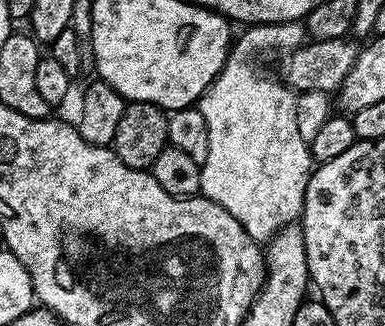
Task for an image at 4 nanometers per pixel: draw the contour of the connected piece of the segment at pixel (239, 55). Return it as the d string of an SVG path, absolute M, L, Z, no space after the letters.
M300 22L295 23L259 23L250 26L241 36L236 36L235 42L232 44L229 52L229 58L225 60L223 69L215 77L213 84L208 87L197 100L195 106L203 113L203 121L207 121L207 141L211 145L211 149L207 149L207 161L201 164L201 195L206 199L215 201L215 205L223 205L223 209L227 209L227 213L231 213L231 217L235 217L235 221L239 221L239 225L243 225L243 229L247 229L247 233L252 239L258 243L265 245L273 238L277 232L282 231L284 227L296 224L301 217L301 210L305 204L305 190L309 184L309 176L315 166L313 156L309 154L309 144L299 137L298 122L295 121L297 95L290 88L286 87L284 82L276 74L268 75L265 67L261 62L268 57L272 51L281 51L280 53L288 53L294 51L295 48L302 46L306 42L307 34L304 26Z

